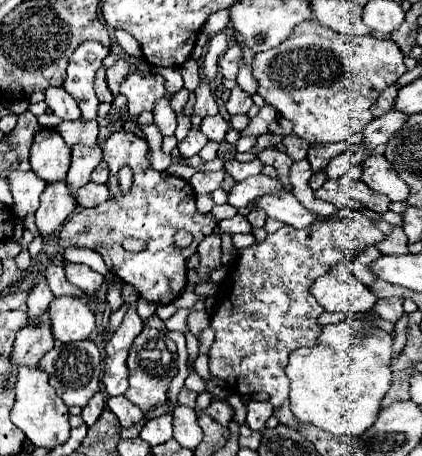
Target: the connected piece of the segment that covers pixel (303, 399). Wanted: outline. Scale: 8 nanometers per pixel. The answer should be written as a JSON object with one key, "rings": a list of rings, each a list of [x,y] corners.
{"rings":[[[345,318],[339,324],[329,324],[319,334],[319,344],[313,348],[297,348],[289,354],[289,364],[285,366],[285,374],[291,380],[291,412],[313,426],[331,432],[335,436],[349,434],[361,436],[377,418],[381,410],[381,400],[391,386],[391,334],[383,332],[375,324],[363,318]]]}

